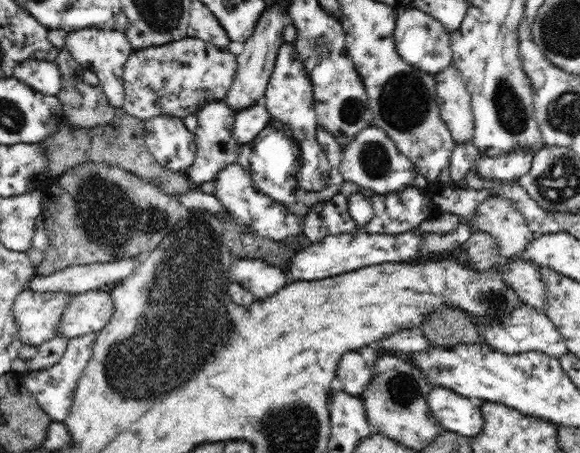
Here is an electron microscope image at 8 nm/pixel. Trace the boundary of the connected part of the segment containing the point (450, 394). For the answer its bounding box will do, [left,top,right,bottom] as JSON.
[426,386,484,437]

